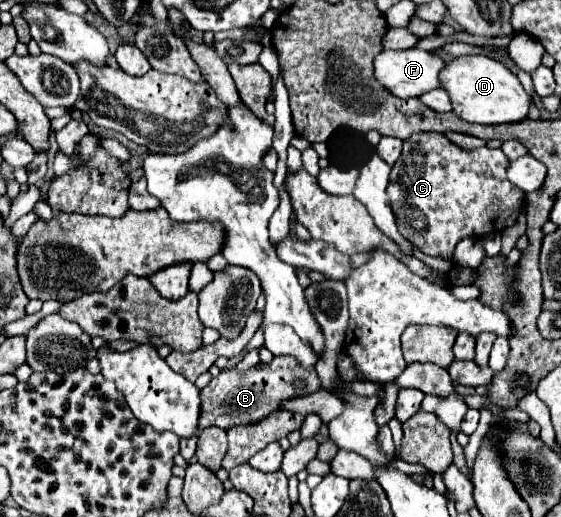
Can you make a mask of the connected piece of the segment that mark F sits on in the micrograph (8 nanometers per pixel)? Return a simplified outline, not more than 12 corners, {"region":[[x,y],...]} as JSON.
{"region":[[383,50],[375,78],[397,98],[439,88],[445,64],[425,50]]}

